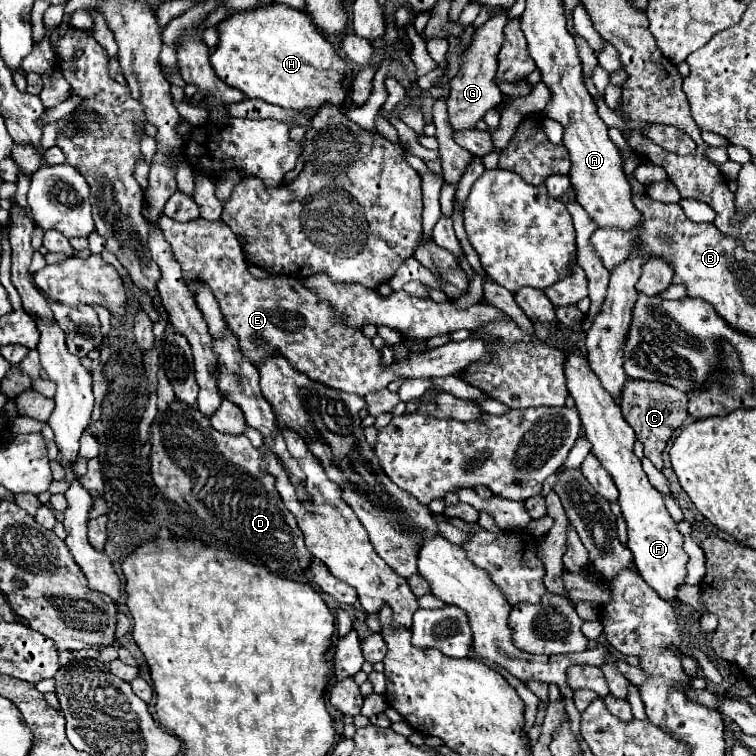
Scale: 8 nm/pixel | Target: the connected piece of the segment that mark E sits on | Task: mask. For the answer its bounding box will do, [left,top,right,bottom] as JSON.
[160,215,490,393]

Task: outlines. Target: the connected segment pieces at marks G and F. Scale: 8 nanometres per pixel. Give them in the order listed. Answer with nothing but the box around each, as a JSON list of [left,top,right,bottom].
[[448,9,506,131],[566,347,688,603]]

